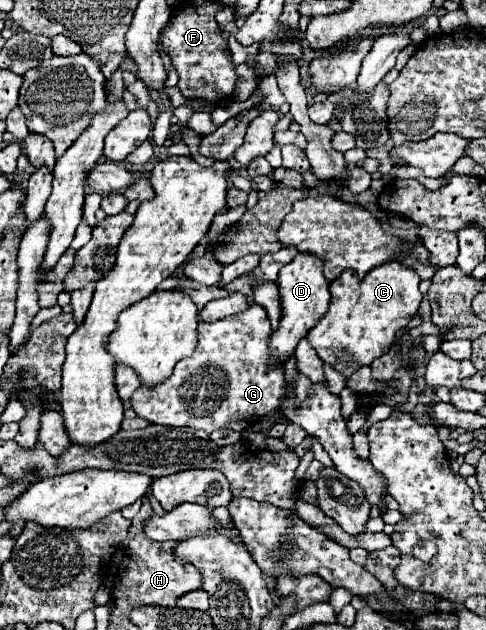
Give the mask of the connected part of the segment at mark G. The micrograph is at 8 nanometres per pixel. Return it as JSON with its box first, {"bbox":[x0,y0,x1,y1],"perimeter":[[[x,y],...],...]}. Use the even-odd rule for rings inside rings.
{"bbox":[130,303,284,433],"perimeter":[[[256,303],[232,317],[200,323],[194,355],[182,359],[174,373],[156,387],[138,387],[130,399],[132,409],[138,417],[158,425],[194,427],[206,433],[214,429],[248,429],[254,421],[276,411],[280,397],[284,397],[284,369],[268,367],[270,333],[270,319]]]}

